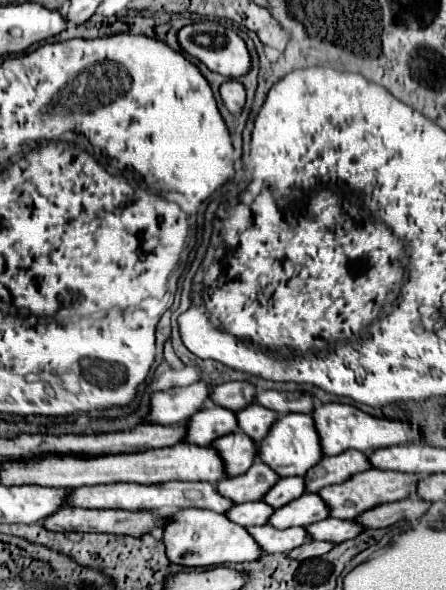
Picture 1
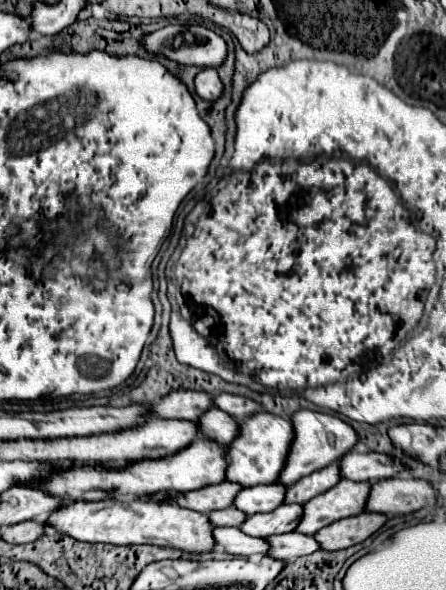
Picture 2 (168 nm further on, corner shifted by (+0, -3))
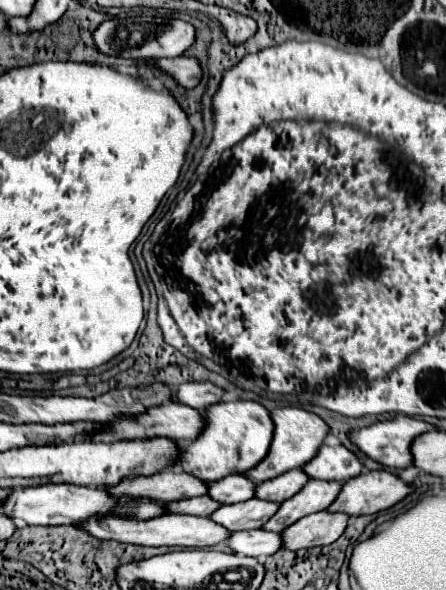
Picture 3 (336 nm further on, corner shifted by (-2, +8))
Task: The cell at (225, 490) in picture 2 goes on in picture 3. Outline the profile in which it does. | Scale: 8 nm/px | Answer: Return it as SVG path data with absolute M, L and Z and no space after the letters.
M166 470L156 476L126 480L116 488L108 488L114 496L144 496L158 502L178 502L208 494L208 482L180 470Z

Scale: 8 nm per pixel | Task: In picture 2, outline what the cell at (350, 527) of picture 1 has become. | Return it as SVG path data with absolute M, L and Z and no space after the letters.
M282 533L282 535L270 535L266 537L270 549L268 557L272 559L282 559L282 561L294 561L302 555L310 555L318 551L318 543L314 541L312 535L302 535L302 533Z

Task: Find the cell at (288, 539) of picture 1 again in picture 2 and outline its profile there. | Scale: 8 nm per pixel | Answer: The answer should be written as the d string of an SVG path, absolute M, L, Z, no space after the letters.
M214 527L212 535L216 539L216 547L224 549L226 553L230 553L234 557L248 557L254 553L264 555L268 549L264 539L250 537L250 535L242 533L238 527Z

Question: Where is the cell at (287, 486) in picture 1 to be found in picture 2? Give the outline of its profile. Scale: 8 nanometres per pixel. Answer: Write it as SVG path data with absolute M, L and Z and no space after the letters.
M280 483L248 487L244 491L238 491L232 505L246 515L266 513L266 511L274 511L276 507L282 505L284 493L286 493L286 487L280 485Z

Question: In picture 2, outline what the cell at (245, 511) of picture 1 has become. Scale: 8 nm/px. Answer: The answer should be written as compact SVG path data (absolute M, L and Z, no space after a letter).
M226 507L226 509L220 509L220 511L210 511L208 519L216 527L222 527L222 525L230 527L230 525L240 525L246 519L246 515L238 509L234 509L234 507Z

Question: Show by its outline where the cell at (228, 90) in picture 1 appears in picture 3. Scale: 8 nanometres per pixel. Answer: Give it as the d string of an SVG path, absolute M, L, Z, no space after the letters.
M178 56L176 60L158 60L158 64L166 72L170 72L176 78L176 82L182 84L184 88L198 86L198 82L202 78L202 64L196 58Z

